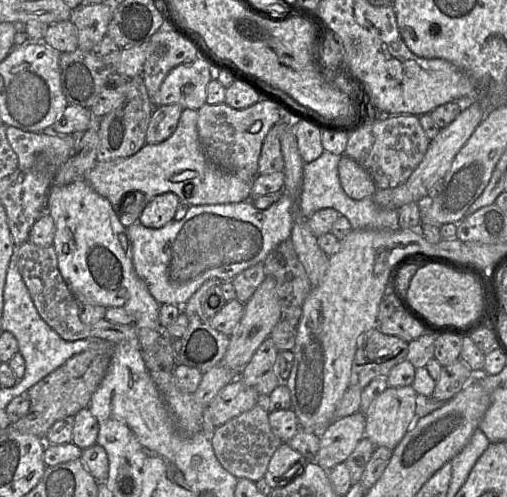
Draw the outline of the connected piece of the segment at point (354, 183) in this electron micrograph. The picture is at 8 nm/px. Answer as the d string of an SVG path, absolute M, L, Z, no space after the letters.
M345 154L341 156L338 164L338 176L342 189L353 200L372 197L377 190L365 168Z

